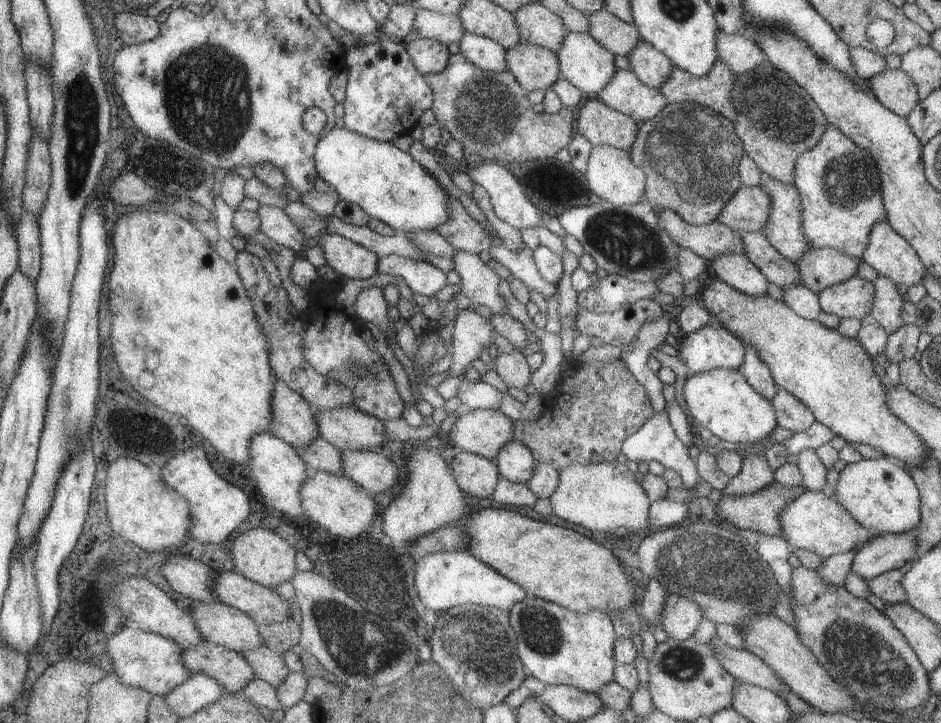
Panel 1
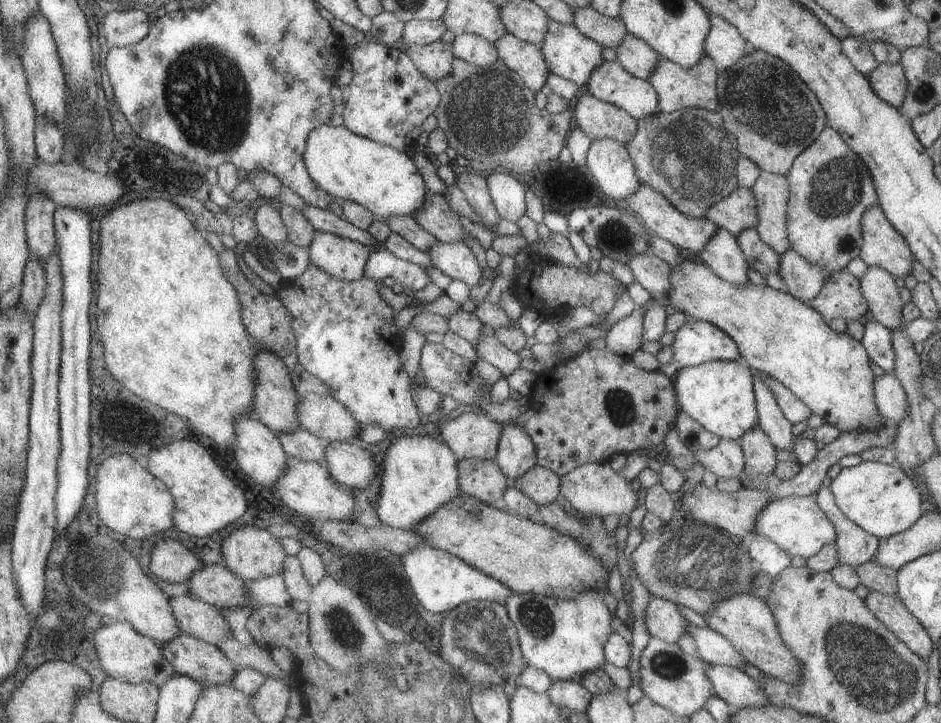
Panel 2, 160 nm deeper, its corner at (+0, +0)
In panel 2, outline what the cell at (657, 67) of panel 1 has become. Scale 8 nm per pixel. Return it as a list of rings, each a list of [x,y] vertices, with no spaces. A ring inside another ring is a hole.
[[[625,34],[614,50],[616,62],[634,78],[649,80],[659,56],[643,40]]]

